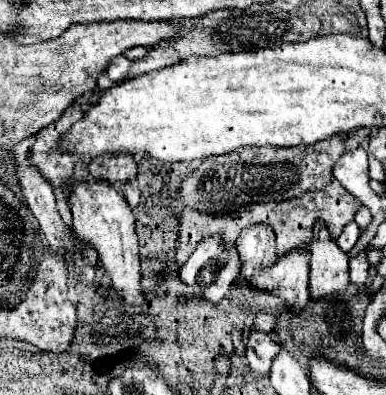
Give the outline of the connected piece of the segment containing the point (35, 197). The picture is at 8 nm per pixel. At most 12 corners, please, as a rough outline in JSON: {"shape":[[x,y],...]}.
{"shape":[[16,163],[28,209],[52,251],[70,251],[74,233],[56,209],[52,185]]}

